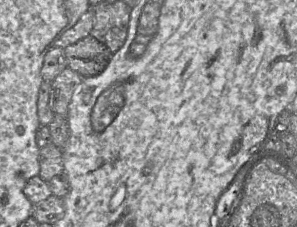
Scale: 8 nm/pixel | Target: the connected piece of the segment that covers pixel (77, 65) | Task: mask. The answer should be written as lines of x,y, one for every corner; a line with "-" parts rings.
91,35
64,47
67,67
81,77
100,74
109,64
113,53

